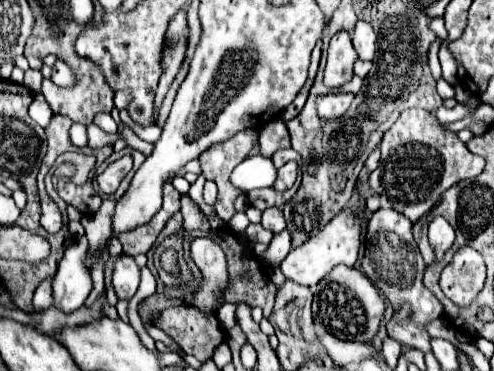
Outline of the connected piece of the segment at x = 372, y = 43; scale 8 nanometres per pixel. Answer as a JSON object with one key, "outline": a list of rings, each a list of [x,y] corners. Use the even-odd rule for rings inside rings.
{"outline":[[[358,21],[354,31],[352,31],[352,43],[358,51],[358,57],[362,61],[372,61],[374,59],[374,53],[376,53],[376,33],[372,29],[370,23],[366,21]]]}

